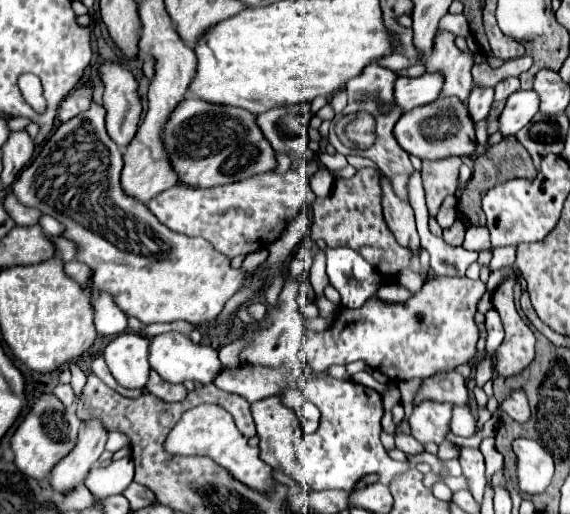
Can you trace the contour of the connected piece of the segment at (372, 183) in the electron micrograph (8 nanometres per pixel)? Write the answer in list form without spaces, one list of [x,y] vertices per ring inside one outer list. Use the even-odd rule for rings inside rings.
[[[361,168],[353,178],[339,178],[333,192],[327,198],[315,198],[311,202],[313,226],[311,238],[325,240],[329,248],[349,246],[357,250],[379,274],[395,276],[409,266],[409,250],[399,246],[383,218],[381,206],[381,174],[375,168]]]

